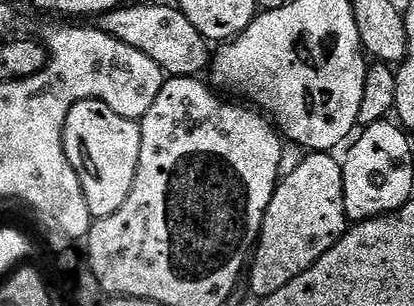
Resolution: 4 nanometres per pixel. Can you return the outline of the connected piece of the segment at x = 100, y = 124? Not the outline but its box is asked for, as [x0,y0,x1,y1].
[61,100,140,219]

